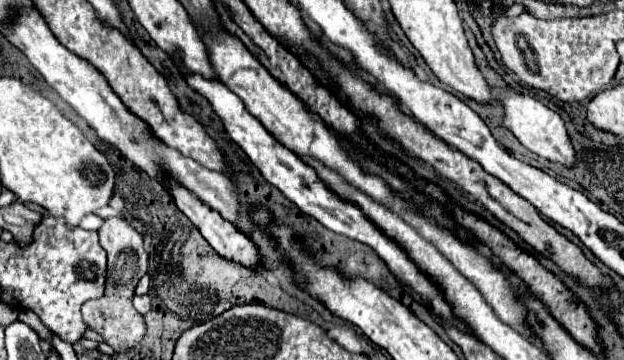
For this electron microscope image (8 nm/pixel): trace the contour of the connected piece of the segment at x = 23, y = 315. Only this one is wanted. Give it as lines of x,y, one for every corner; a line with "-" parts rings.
20,311
18,320
35,329
35,331
37,331
37,333
39,333
39,335
41,335
41,337
43,337
47,343
49,343
49,337
51,337
53,333
51,333
51,331
49,331
49,329
47,329
43,323
41,323
41,320
35,313
32,311

